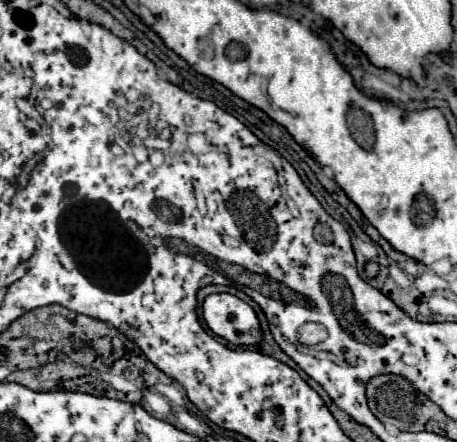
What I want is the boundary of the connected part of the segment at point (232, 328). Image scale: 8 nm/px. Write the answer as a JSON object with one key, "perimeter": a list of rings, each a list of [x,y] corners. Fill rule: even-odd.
{"perimeter":[[[213,293],[203,301],[207,327],[233,345],[255,345],[261,339],[261,325],[251,305],[229,293]]]}

